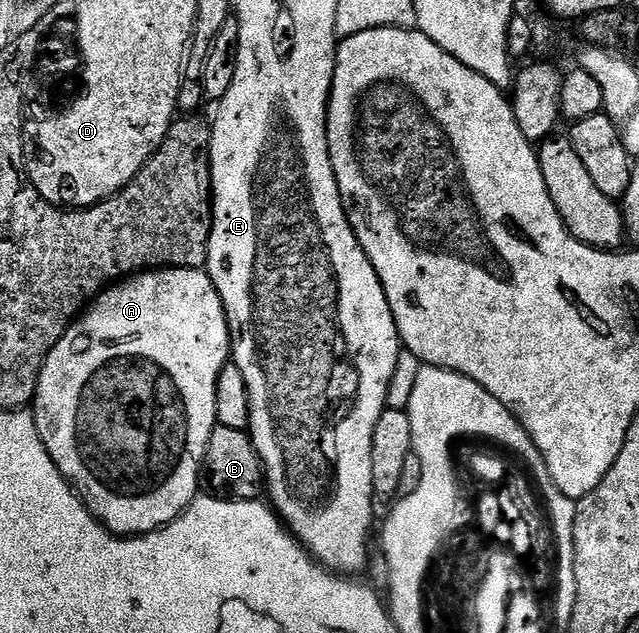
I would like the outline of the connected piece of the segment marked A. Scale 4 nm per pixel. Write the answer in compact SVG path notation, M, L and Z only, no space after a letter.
M164 267L131 275L107 287L97 299L93 300L89 310L71 323L62 340L56 345L56 349L52 349L52 353L44 361L32 404L36 429L52 461L58 466L67 483L77 491L79 499L86 504L95 519L115 535L133 537L167 527L173 519L184 514L190 502L199 494L202 462L208 449L208 437L213 433L218 421L216 381L220 377L220 369L224 369L224 365L231 362L231 359L230 330L224 305L209 275L205 270L196 267Z

